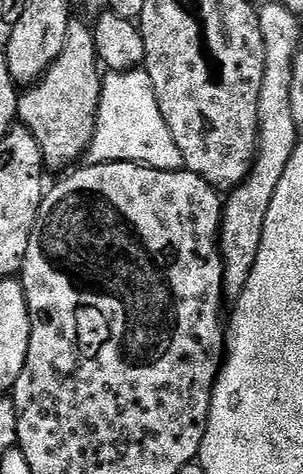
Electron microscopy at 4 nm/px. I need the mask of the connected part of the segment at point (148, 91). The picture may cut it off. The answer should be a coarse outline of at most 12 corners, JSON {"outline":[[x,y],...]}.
{"outline":[[147,72],[103,77],[94,164],[184,159]]}

